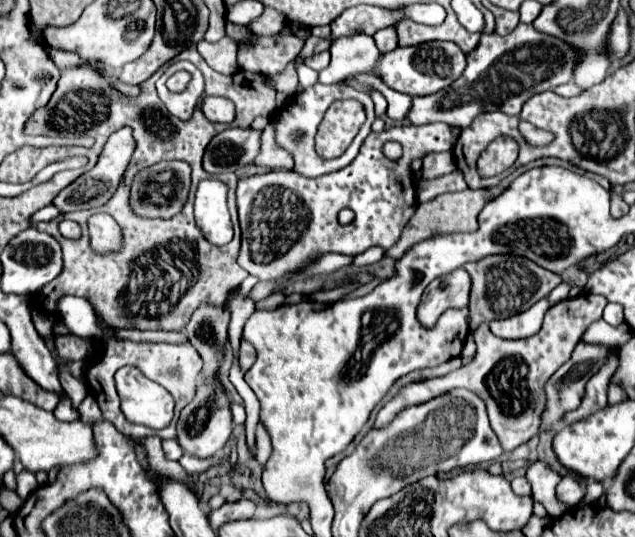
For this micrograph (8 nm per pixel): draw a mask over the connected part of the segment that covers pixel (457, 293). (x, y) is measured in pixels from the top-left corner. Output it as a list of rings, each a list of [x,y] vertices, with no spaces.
[[[457,269],[449,275],[443,275],[425,289],[423,299],[419,303],[417,315],[423,325],[433,325],[439,315],[449,307],[467,307],[469,303],[471,277],[465,269]]]

